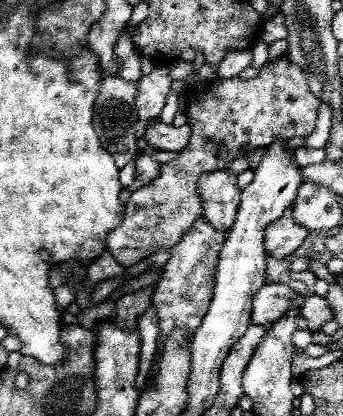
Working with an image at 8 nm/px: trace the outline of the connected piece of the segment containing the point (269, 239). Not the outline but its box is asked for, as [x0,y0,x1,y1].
[264,211,308,259]

